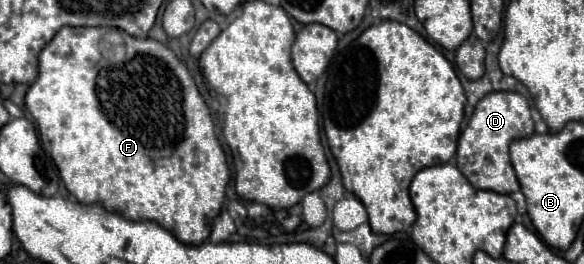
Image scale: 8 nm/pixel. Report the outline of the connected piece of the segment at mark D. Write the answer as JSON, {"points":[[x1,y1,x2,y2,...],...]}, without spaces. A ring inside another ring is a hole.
{"points":[[489,92,477,102,467,128,459,136,457,168,475,188,493,190,499,194,513,194,520,187,511,166,509,144,517,138,527,138,531,134,533,120,529,112,529,102,517,92]]}

